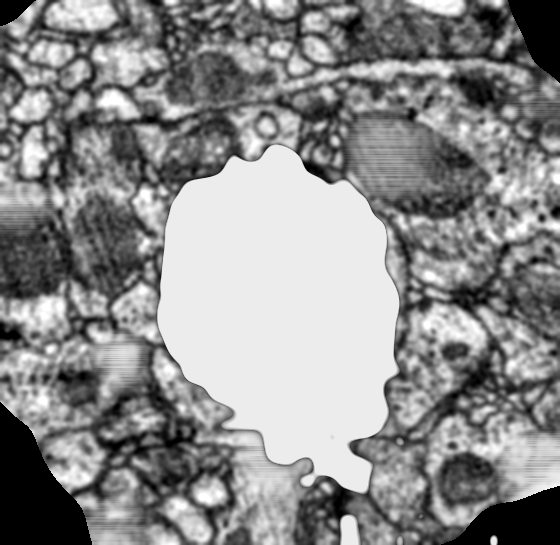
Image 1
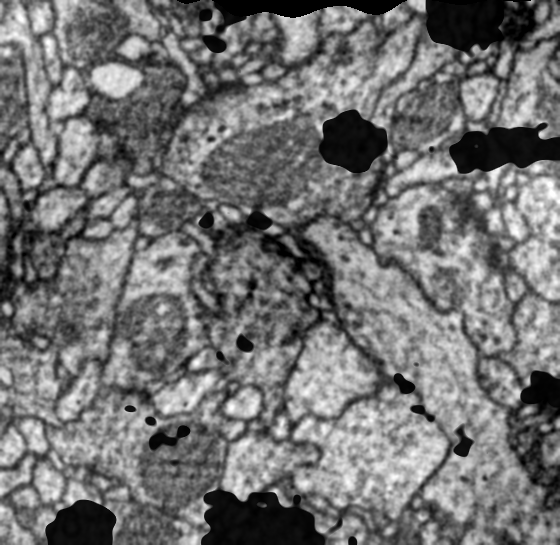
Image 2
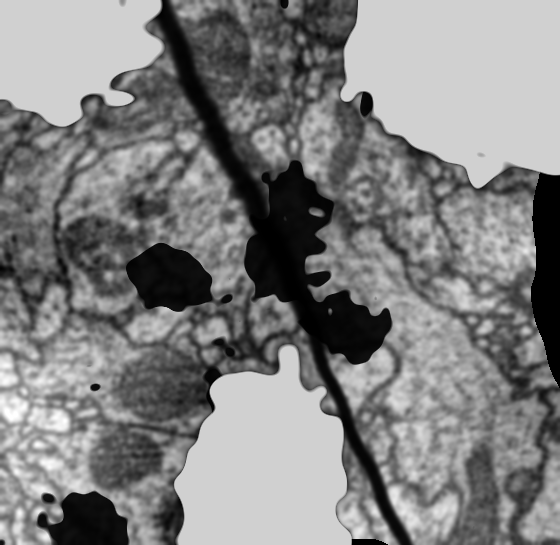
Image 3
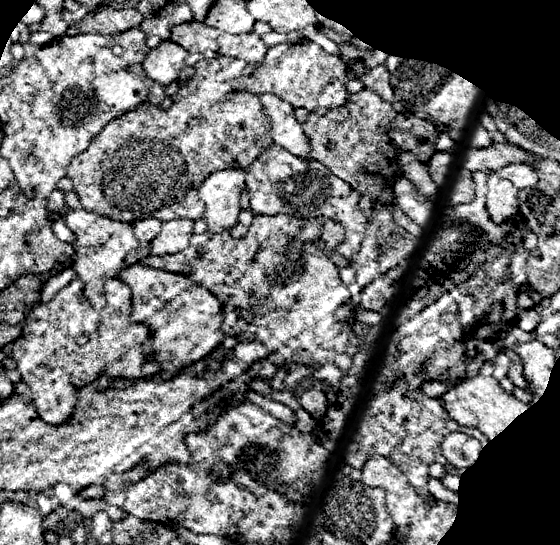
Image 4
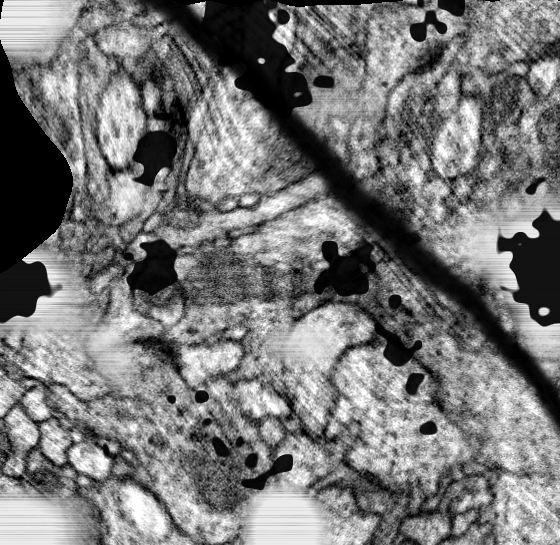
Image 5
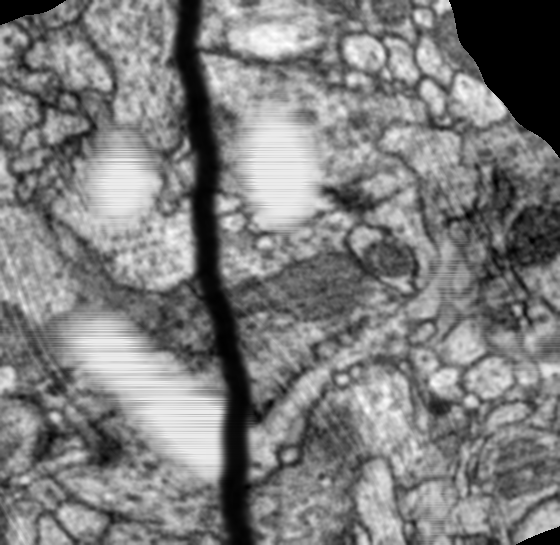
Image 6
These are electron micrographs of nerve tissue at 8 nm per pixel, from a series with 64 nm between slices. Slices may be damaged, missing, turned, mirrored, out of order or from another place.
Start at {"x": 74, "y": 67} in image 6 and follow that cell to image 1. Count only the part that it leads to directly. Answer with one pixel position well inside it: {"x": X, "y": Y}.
{"x": 68, "y": 462}

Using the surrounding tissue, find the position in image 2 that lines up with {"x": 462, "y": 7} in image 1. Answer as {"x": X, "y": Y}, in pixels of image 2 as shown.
{"x": 139, "y": 69}

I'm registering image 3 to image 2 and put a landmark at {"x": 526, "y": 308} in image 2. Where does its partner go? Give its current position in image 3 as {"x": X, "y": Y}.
{"x": 452, "y": 205}

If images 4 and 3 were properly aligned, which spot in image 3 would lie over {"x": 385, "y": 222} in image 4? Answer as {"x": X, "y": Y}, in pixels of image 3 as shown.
{"x": 93, "y": 139}

